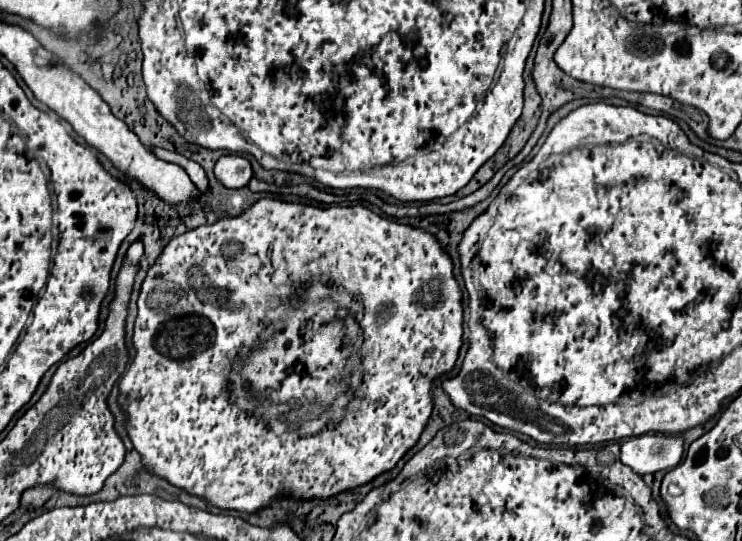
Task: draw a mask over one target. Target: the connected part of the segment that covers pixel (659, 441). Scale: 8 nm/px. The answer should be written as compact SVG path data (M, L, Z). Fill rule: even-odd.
M642 434L622 444L622 462L636 474L654 474L674 468L684 454L684 440L666 434Z

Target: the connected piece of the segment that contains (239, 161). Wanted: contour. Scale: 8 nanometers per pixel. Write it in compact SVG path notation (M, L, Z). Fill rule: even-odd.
M226 154L218 158L214 174L226 188L242 188L252 178L252 166L244 156Z

